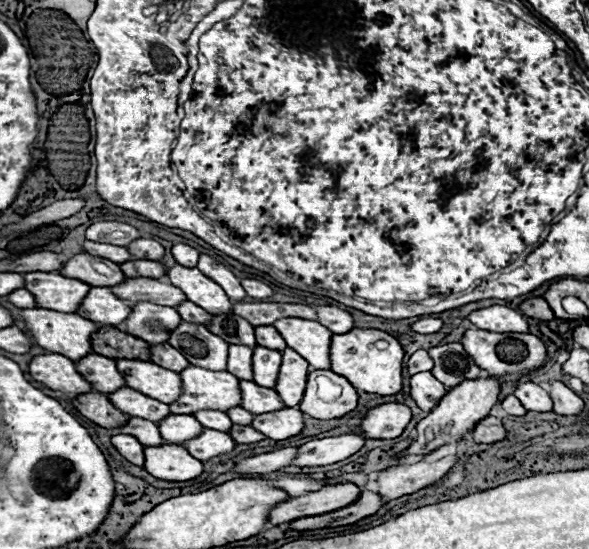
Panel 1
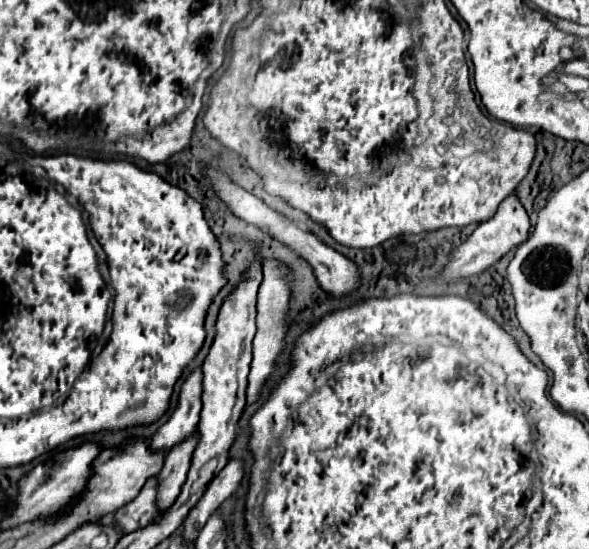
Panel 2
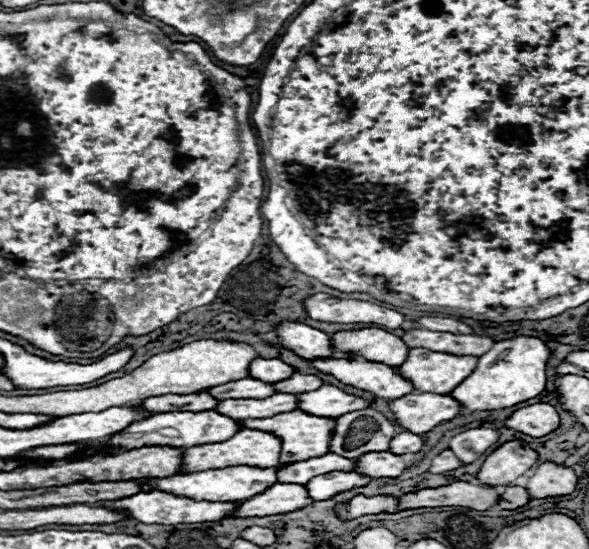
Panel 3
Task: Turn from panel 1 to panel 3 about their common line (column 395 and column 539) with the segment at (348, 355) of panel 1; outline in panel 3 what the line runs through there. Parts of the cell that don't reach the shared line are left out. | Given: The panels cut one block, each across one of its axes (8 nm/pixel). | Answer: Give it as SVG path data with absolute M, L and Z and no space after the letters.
M518 336L496 342L486 354L480 356L476 370L450 396L460 400L466 410L502 410L530 400L546 388L546 366L550 356L552 350L540 338Z

